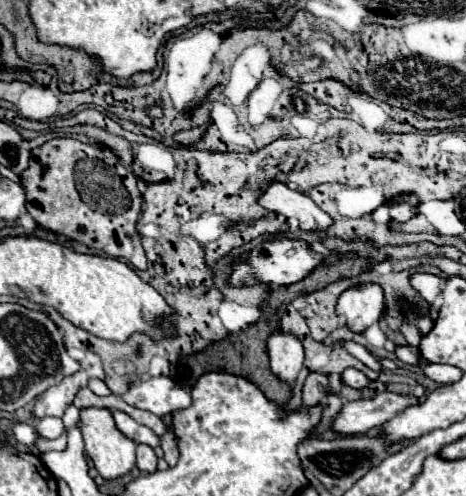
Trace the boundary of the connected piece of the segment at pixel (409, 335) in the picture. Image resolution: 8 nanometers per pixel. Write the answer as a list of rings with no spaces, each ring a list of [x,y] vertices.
[[[402,323],[400,331],[402,331],[402,335],[406,337],[408,345],[412,345],[412,347],[416,347],[416,349],[418,349],[418,341],[420,341],[420,333],[418,333],[418,327],[416,327],[416,325],[410,325],[410,323]]]

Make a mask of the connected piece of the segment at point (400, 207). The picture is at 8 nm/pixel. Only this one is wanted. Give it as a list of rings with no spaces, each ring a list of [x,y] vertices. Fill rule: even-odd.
[[[396,203],[390,207],[390,219],[396,223],[406,223],[412,217],[414,209],[416,207],[412,203]]]

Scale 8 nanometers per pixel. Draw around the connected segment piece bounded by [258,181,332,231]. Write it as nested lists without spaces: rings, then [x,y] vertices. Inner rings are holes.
[[[274,181],[258,199],[258,203],[286,219],[296,219],[302,231],[326,231],[332,225],[332,217],[324,213],[308,195],[288,189],[284,183]]]

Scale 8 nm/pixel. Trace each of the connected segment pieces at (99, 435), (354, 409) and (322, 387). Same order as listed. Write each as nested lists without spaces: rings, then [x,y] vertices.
[[[100,407],[80,409],[80,429],[84,435],[84,443],[86,443],[86,453],[90,455],[92,463],[102,479],[118,479],[118,477],[130,473],[130,469],[136,465],[136,443],[130,441],[128,437],[124,437],[114,427],[114,419],[108,409],[100,409]]]
[[[378,393],[374,399],[358,399],[352,403],[344,403],[336,419],[332,421],[332,431],[344,437],[366,435],[372,429],[386,423],[390,417],[398,415],[404,407],[418,403],[412,395],[396,395],[396,393]]]
[[[310,373],[304,389],[302,389],[302,399],[304,399],[304,407],[314,407],[320,405],[322,397],[330,393],[330,379],[326,375],[320,373]]]

